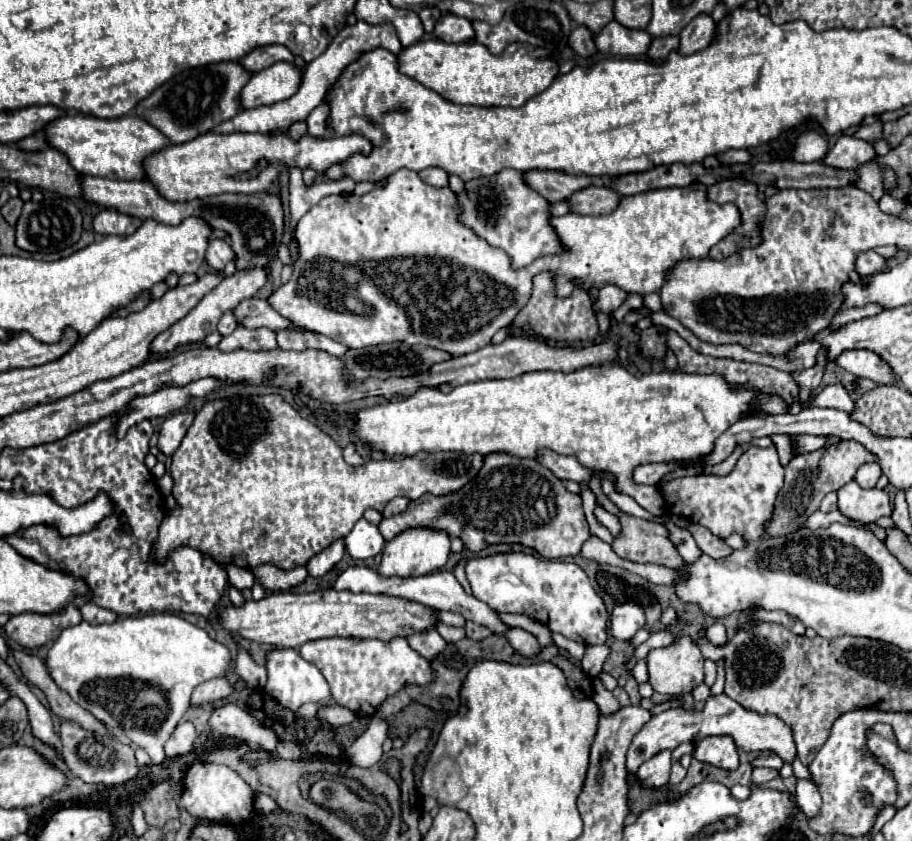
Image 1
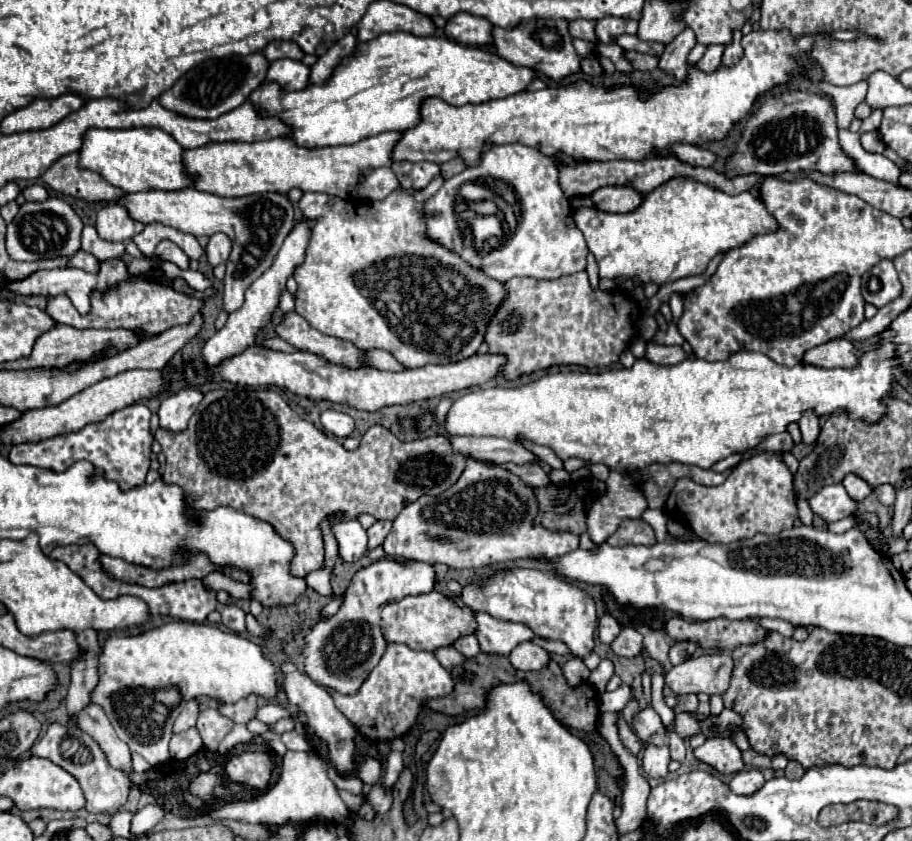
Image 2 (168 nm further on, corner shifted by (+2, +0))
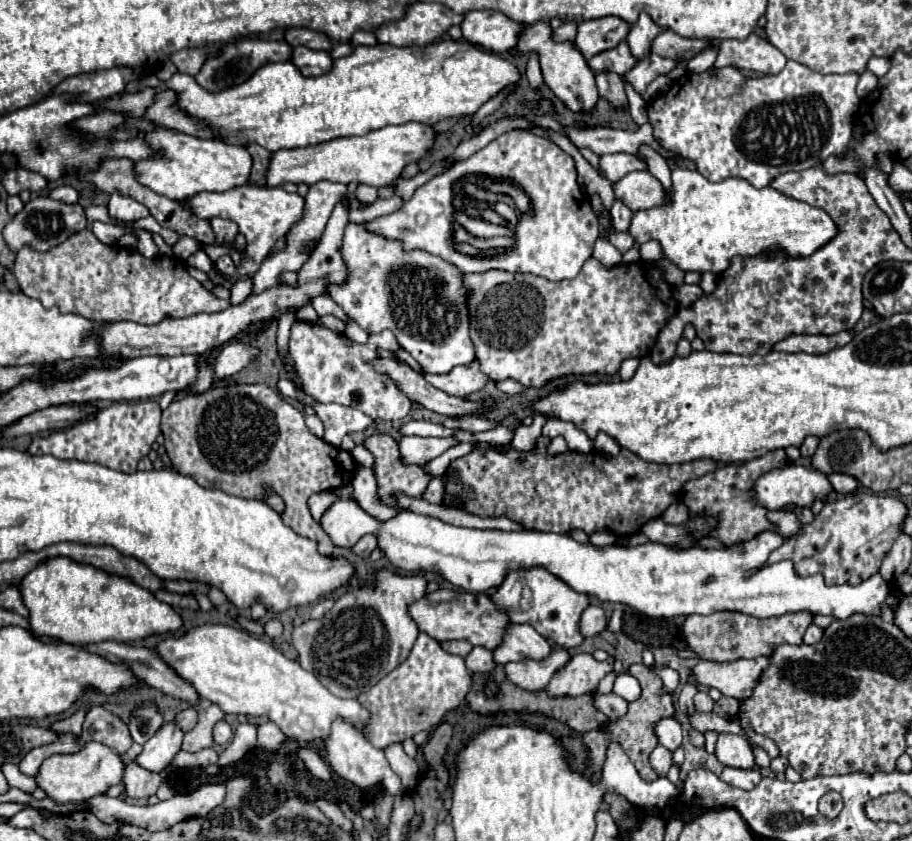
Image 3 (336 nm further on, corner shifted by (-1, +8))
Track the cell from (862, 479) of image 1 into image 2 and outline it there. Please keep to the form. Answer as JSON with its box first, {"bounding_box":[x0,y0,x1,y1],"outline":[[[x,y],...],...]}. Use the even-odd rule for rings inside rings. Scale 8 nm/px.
{"bounding_box":[843,473,873,501],"outline":[[[849,473],[849,475],[843,479],[843,487],[845,487],[847,493],[849,493],[853,499],[857,499],[857,501],[863,501],[863,499],[873,491],[873,487],[871,487],[865,479],[861,479],[859,475],[853,475],[853,473]]]}

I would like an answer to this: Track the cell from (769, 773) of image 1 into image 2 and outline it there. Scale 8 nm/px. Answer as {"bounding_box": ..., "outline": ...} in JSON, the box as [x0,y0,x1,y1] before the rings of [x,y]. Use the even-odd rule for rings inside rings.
{"bounding_box":[729,769,765,795],"outline":[[[747,769],[747,771],[739,771],[733,781],[729,783],[731,791],[733,793],[739,793],[739,795],[751,795],[755,793],[757,789],[761,789],[765,783],[765,777],[759,769]]]}

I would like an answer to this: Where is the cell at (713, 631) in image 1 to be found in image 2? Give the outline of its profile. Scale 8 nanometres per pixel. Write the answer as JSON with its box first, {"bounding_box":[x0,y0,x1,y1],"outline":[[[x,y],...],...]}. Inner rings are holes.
{"bounding_box":[669,641,697,665],"outline":[[[679,641],[679,643],[675,643],[675,645],[671,647],[671,651],[669,651],[671,665],[677,665],[677,663],[681,663],[683,659],[691,657],[691,655],[695,653],[695,649],[697,649],[697,645],[695,645],[693,641]]]}

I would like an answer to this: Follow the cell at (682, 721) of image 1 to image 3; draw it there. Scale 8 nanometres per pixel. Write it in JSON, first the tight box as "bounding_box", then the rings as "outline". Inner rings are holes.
{"bounding_box":[592,691,628,721],"outline":[[[594,691],[594,693],[592,693],[592,701],[594,701],[594,707],[596,707],[598,711],[602,711],[604,715],[610,717],[610,721],[622,717],[624,711],[628,709],[628,703],[624,703],[624,699],[620,699],[616,693],[606,693],[606,695],[602,695],[602,693]]]}

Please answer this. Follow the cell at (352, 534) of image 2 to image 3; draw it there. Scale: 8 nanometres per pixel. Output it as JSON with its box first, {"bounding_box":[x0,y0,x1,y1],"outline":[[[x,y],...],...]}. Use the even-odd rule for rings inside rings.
{"bounding_box":[320,499,890,619],"outline":[[[336,499],[326,513],[320,519],[320,527],[326,531],[326,535],[332,539],[336,547],[352,547],[358,543],[360,537],[374,534],[378,539],[378,547],[383,551],[390,563],[396,569],[405,571],[432,571],[438,573],[442,579],[450,581],[456,587],[462,587],[470,593],[482,593],[492,587],[500,587],[508,571],[518,569],[532,569],[532,567],[544,567],[558,579],[562,579],[568,587],[572,587],[578,593],[594,595],[598,601],[610,601],[610,603],[626,603],[628,607],[648,615],[648,617],[678,617],[678,615],[708,615],[714,611],[740,611],[748,613],[752,617],[776,617],[784,613],[796,613],[796,611],[810,611],[814,615],[832,615],[836,619],[848,619],[848,615],[854,613],[866,613],[866,615],[880,615],[882,603],[890,595],[888,583],[880,577],[880,573],[872,575],[872,579],[852,587],[852,585],[826,585],[822,581],[822,575],[808,575],[800,577],[794,571],[792,561],[780,561],[774,565],[764,567],[768,555],[784,543],[784,537],[780,537],[774,531],[762,531],[752,541],[744,541],[738,545],[732,545],[728,549],[702,549],[692,547],[688,551],[676,551],[670,547],[664,547],[660,543],[644,543],[638,547],[620,547],[620,545],[608,545],[608,547],[594,547],[590,543],[582,545],[574,541],[570,535],[558,535],[558,533],[542,533],[542,531],[480,531],[480,529],[466,529],[456,527],[450,523],[444,523],[434,517],[418,515],[412,511],[403,511],[387,521],[378,521],[372,515],[368,515],[354,499]],[[748,569],[758,569],[754,575],[746,577]],[[708,577],[714,577],[714,581],[706,583]]]}

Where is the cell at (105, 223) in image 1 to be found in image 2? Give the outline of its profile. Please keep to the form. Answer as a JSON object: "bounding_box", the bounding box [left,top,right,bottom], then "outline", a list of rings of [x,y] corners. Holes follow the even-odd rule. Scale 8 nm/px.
{"bounding_box":[95,203,143,243],"outline":[[[109,203],[97,213],[95,227],[101,239],[123,241],[123,243],[131,241],[143,229],[143,225],[131,219],[129,213],[117,203]]]}

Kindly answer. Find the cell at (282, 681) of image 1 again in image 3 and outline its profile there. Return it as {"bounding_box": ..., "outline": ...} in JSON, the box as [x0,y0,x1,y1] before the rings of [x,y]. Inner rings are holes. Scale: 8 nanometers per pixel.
{"bounding_box":[326,721,402,795],"outline":[[[336,721],[332,723],[332,733],[326,739],[326,751],[328,751],[328,763],[332,767],[334,773],[338,773],[342,779],[354,783],[360,789],[372,789],[376,785],[380,785],[386,793],[390,795],[398,795],[402,789],[400,777],[390,769],[384,751],[376,749],[362,733],[358,733],[352,725],[344,723],[344,721]]]}

